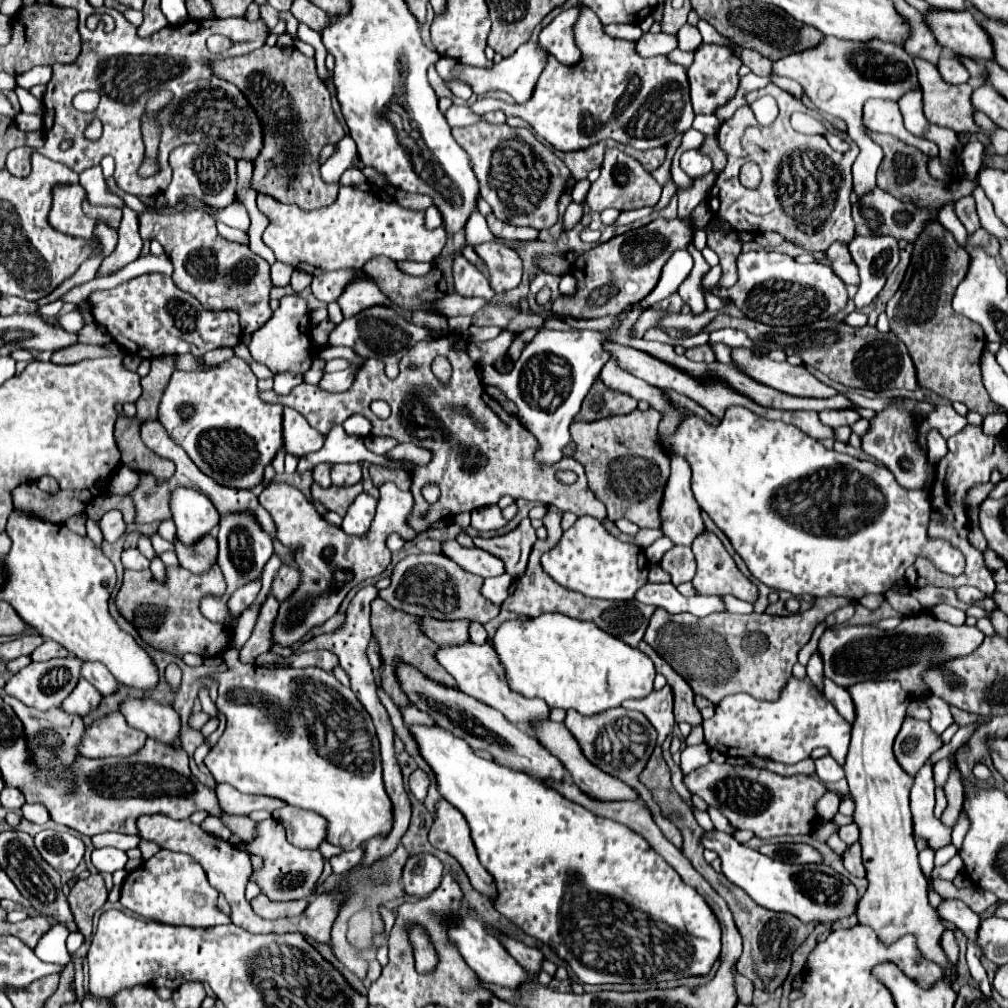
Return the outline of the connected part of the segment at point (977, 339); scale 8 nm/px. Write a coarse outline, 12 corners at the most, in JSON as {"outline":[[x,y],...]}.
{"outline":[[913,243],[887,303],[923,389],[987,415],[985,333],[951,309],[971,255]]}

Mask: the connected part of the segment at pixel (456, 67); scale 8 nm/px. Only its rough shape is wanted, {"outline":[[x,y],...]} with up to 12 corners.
{"outline":[[539,43],[521,45],[493,67],[441,57],[443,81],[459,79],[475,95],[491,89],[525,103],[543,69]]}

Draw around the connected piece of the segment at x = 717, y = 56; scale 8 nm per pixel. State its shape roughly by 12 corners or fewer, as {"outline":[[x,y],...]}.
{"outline":[[701,43],[687,69],[691,103],[709,115],[737,91],[735,45]]}

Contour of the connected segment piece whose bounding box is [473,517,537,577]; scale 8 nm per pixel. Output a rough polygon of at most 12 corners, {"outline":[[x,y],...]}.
{"outline":[[525,517],[513,531],[473,543],[503,559],[511,577],[525,571],[533,543]]}

